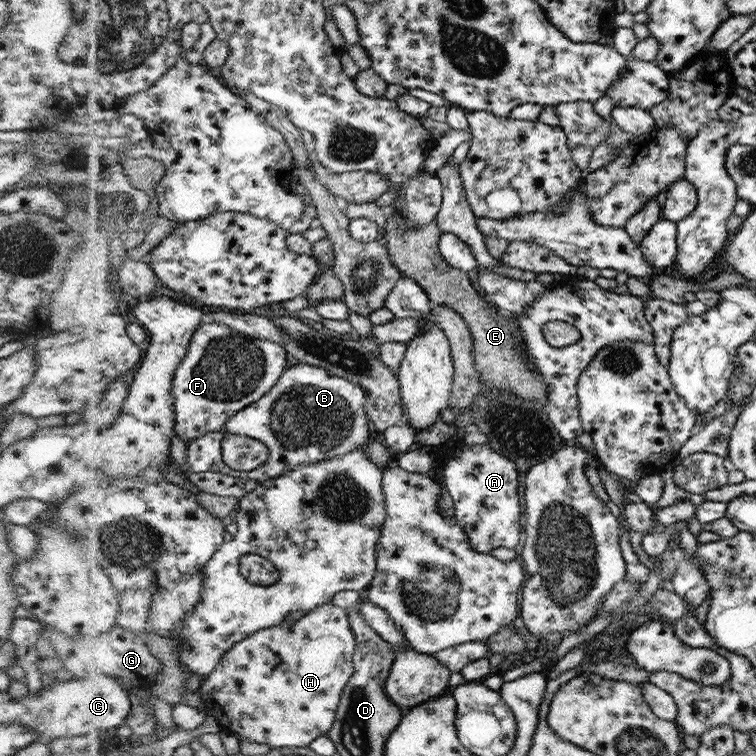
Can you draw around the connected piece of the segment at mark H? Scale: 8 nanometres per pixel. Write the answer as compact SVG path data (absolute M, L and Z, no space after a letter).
M333 602L330 604L323 604L316 610L311 610L310 613L304 615L296 623L291 624L285 620L278 626L271 626L271 628L259 630L256 634L248 637L247 640L239 642L239 644L237 644L230 653L224 655L223 662L220 663L220 667L218 667L218 669L216 669L210 677L206 678L199 693L201 694L203 702L208 708L210 714L217 719L220 725L224 727L227 732L236 735L240 742L244 740L252 740L261 742L262 744L272 745L273 748L308 747L314 741L318 741L318 739L325 735L329 735L335 727L336 718L338 717L339 703L342 701L343 691L346 689L348 682L351 681L351 677L355 671L355 644L355 633L351 629L347 609L336 606Z

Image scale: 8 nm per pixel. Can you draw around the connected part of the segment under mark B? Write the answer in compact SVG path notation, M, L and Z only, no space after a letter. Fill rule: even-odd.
M297 362L289 367L271 392L232 417L224 430L192 440L188 447L188 466L194 473L223 472L236 478L264 482L304 465L348 455L370 438L368 424L371 419L366 415L366 402L363 387L340 378L323 366ZM228 433L264 441L271 450L268 463L252 472L234 470L224 459L223 446Z

